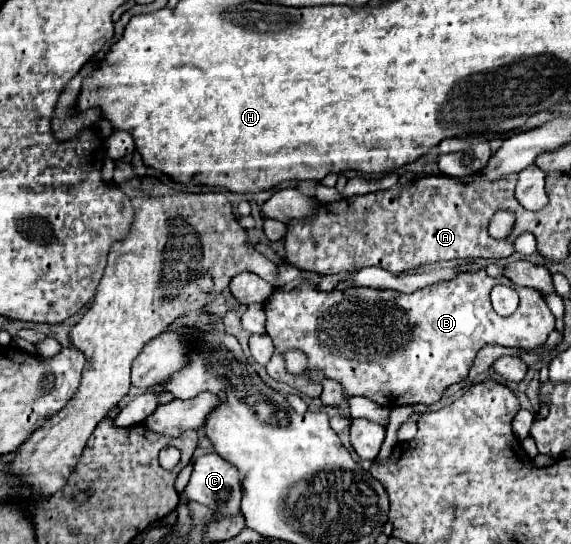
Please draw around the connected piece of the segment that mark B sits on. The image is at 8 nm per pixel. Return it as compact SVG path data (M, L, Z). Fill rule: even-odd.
M486 270L474 274L456 274L452 280L438 282L428 288L420 288L412 294L400 294L396 290L376 290L376 288L336 288L332 292L318 290L316 282L302 280L294 290L276 288L268 300L262 304L266 314L266 334L274 342L272 360L266 364L268 376L284 382L306 396L318 398L322 394L322 384L312 384L308 372L294 376L286 370L284 354L288 350L300 350L308 358L308 370L320 368L326 378L342 384L346 396L364 396L380 406L396 408L396 404L426 404L432 406L440 402L442 394L462 380L466 380L474 356L486 344L498 344L506 348L534 350L542 346L552 332L552 312L546 306L542 294L534 288L516 286L504 276L492 278ZM496 284L514 288L520 294L520 306L512 316L498 316L490 304L490 290Z

